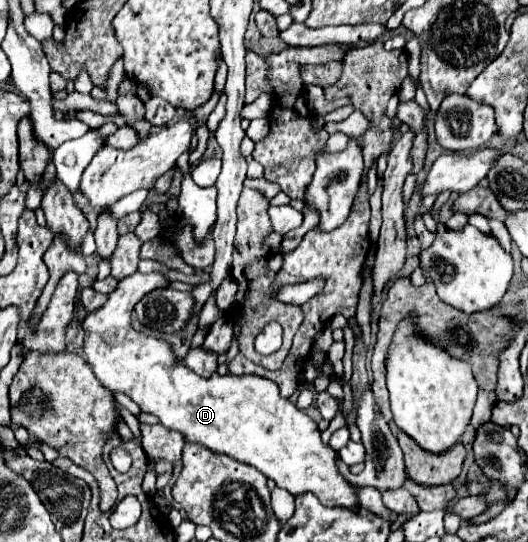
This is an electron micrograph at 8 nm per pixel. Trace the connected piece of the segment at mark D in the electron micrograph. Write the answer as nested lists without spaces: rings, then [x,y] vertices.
[[[155,271],[155,273],[133,273],[119,281],[115,291],[109,295],[105,307],[101,307],[97,313],[89,313],[83,321],[85,331],[85,361],[91,365],[95,377],[101,381],[103,387],[111,391],[121,391],[129,395],[145,413],[153,413],[161,419],[161,423],[167,429],[175,429],[185,435],[185,441],[189,443],[201,443],[207,445],[215,453],[225,453],[233,457],[235,461],[253,465],[259,469],[265,477],[273,479],[277,487],[287,489],[291,495],[303,495],[313,493],[319,497],[321,503],[327,507],[347,507],[351,511],[359,511],[359,497],[357,489],[339,473],[337,469],[337,453],[331,445],[321,441],[321,433],[317,429],[317,423],[299,411],[289,399],[283,399],[279,395],[277,383],[257,377],[257,375],[219,375],[213,373],[213,377],[203,379],[189,371],[187,367],[179,365],[175,361],[173,349],[169,343],[149,337],[141,331],[135,331],[131,327],[131,311],[139,303],[141,297],[151,293],[153,289],[163,289],[171,281]]]

